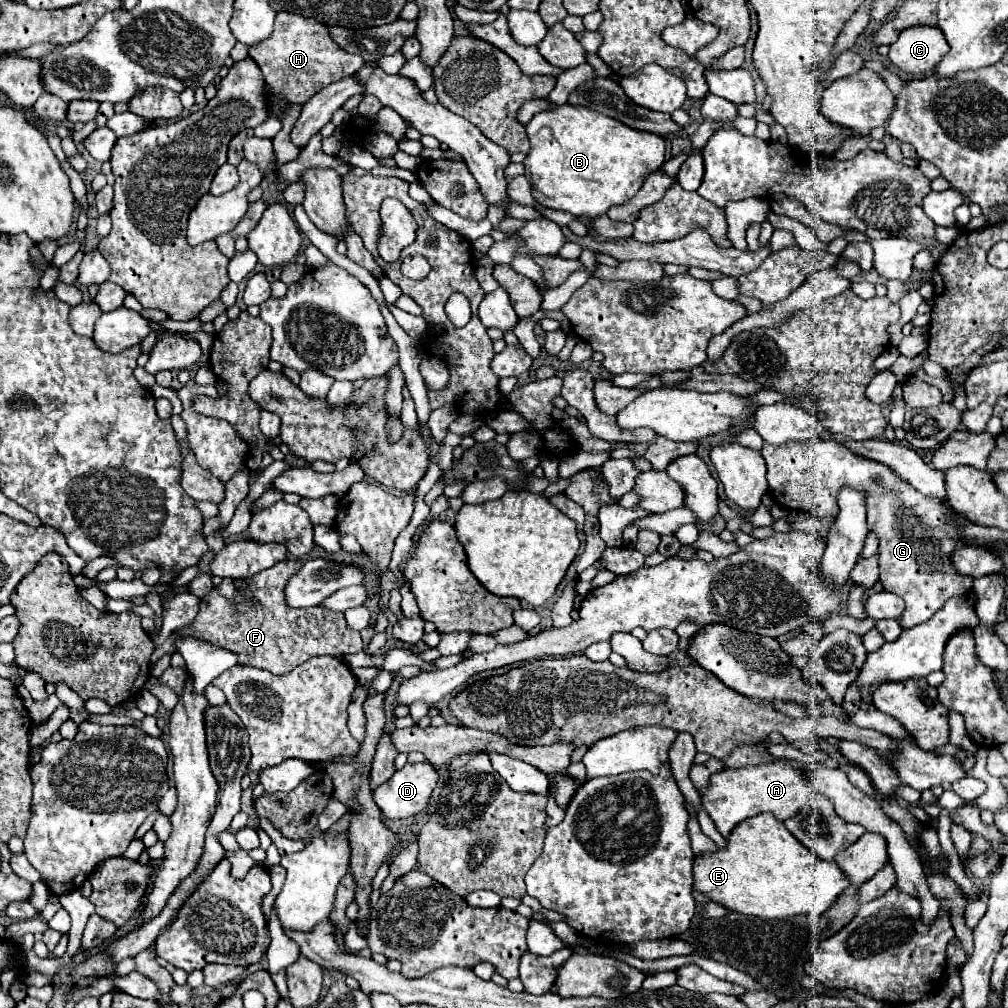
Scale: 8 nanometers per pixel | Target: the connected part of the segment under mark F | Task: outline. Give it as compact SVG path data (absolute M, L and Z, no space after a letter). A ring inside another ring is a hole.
M290 557L266 571L256 573L256 577L244 579L244 587L236 589L234 601L220 595L218 587L212 589L208 595L202 597L200 611L194 623L172 631L164 645L155 648L150 658L151 663L156 663L166 653L174 653L174 643L184 637L196 637L216 647L228 649L238 655L238 665L266 669L276 675L288 673L288 669L294 669L318 655L338 657L362 651L362 637L358 631L348 629L344 613L332 613L322 605L308 609L288 609L288 605L284 605L284 585L288 583L288 577L294 577L300 571L300 565L300 559ZM254 601L258 601L258 607L254 605Z

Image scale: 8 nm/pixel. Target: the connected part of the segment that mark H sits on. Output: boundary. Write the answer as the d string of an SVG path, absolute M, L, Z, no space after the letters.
M288 11L276 13L272 35L260 45L252 47L250 57L256 61L274 93L298 105L304 105L314 93L318 93L326 85L342 77L354 75L356 69L364 65L364 59L360 55L350 55L340 49L332 41L328 27L324 27L320 21L312 21Z

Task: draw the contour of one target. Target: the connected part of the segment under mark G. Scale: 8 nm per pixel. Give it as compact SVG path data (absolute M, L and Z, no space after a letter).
M820 439L798 445L764 443L762 457L766 461L766 479L772 499L792 511L810 511L816 517L834 519L838 511L838 491L850 485L866 493L868 529L880 539L880 583L886 591L904 599L906 611L900 617L904 629L928 621L950 597L972 589L970 577L960 577L952 569L950 555L960 545L958 529L948 523L950 507L938 499L920 495L912 485L898 479L886 465L868 461L840 441Z

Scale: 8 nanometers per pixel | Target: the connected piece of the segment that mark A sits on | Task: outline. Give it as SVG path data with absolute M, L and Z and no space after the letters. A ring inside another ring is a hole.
M778 759L768 765L724 769L720 773L714 773L708 781L708 787L700 793L700 799L720 835L728 837L738 823L764 811L776 815L778 821L794 817L800 809L810 805L810 797L814 793L818 791L804 781L804 775L796 767L792 767L786 759Z

